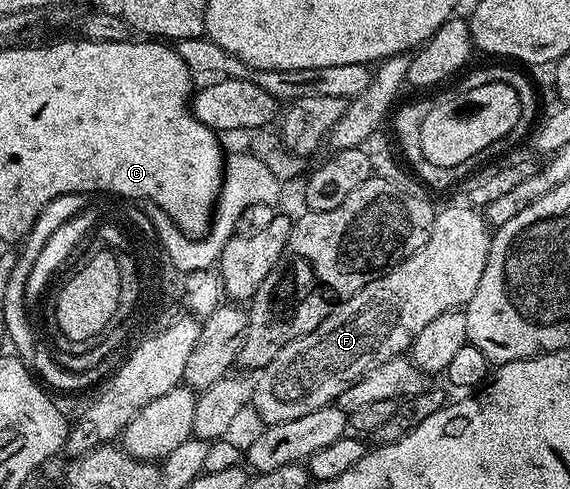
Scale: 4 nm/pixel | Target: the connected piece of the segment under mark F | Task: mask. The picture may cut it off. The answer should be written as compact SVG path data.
M467 205L460 207L440 207L436 212L434 229L430 229L430 237L422 249L418 249L408 259L391 267L383 275L370 281L354 297L339 303L306 337L298 337L290 341L270 361L270 365L259 368L252 385L251 410L260 414L261 424L294 421L294 417L302 417L306 413L314 413L314 409L322 409L335 404L336 399L354 381L358 381L370 369L380 363L403 356L411 348L414 337L434 321L434 317L442 317L442 313L463 308L474 297L474 289L478 289L478 281L482 281L482 269L486 269L486 257L490 253L492 231L490 224L479 210Z

